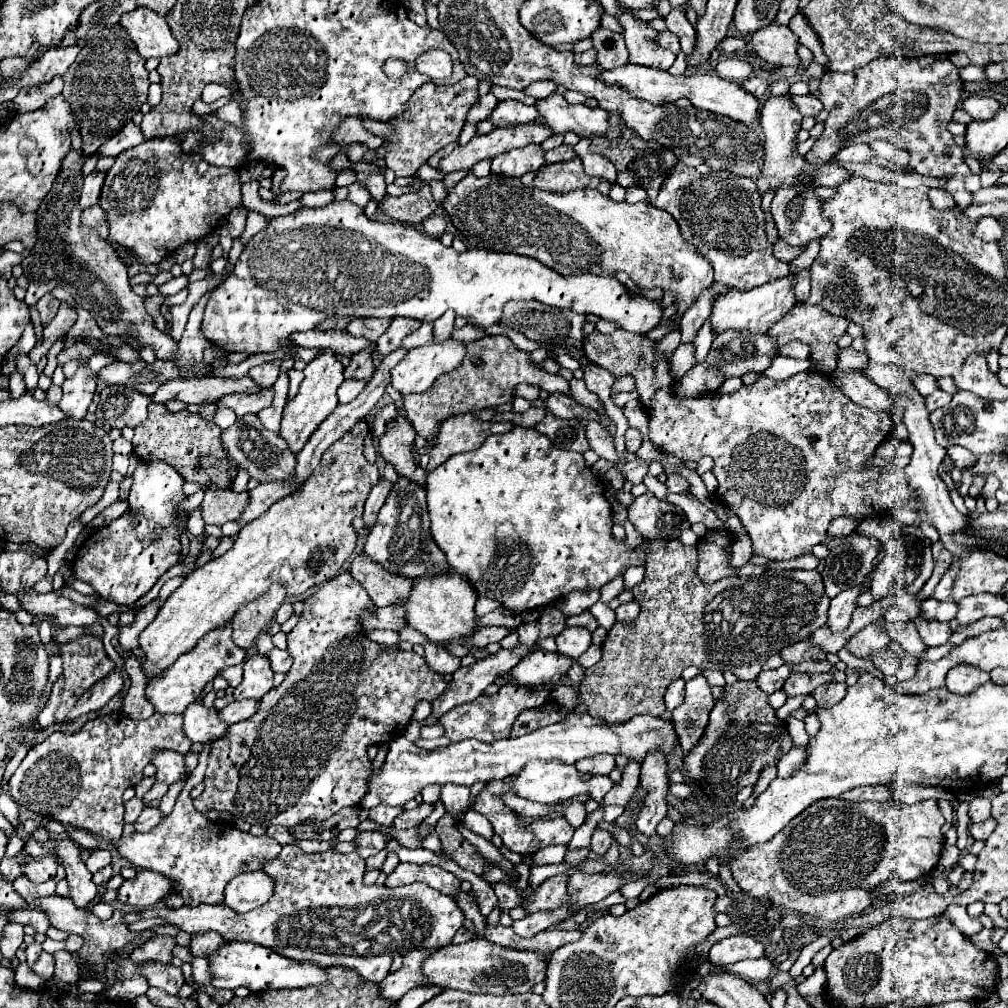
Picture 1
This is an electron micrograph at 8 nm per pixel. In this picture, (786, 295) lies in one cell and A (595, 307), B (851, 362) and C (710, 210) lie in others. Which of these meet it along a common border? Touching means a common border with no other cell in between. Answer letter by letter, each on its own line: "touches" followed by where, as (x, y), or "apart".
A: apart
B: apart
C: touches (760, 285)

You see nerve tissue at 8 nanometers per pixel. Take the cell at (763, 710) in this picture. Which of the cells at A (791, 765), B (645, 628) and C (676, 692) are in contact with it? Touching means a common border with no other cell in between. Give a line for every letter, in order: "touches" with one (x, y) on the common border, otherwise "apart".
A: touches (783, 754)
B: touches (746, 680)
C: apart

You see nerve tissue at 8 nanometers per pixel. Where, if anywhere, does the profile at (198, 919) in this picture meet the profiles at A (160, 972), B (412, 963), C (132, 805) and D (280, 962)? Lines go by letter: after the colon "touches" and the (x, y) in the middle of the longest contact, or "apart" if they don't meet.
A: apart
B: touches (419, 949)
C: apart
D: touches (276, 952)

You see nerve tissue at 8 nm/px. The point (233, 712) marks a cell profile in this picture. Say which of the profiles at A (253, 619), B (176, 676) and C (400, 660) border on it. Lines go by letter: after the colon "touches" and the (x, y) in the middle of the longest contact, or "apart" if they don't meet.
A: apart
B: apart
C: touches (250, 717)

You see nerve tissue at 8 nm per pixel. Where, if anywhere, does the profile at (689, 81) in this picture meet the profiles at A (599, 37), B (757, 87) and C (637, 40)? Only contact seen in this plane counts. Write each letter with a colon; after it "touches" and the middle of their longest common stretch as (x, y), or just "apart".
A: touches (614, 67)
B: touches (747, 91)
C: touches (648, 66)

